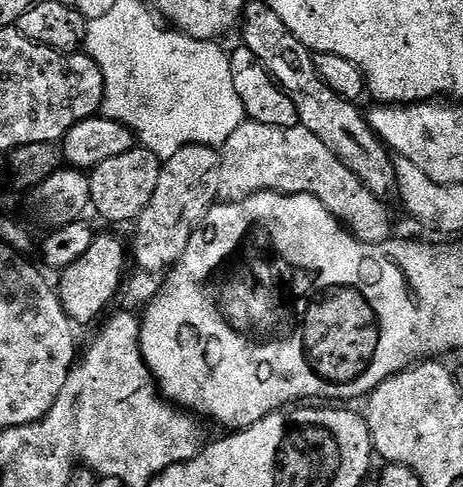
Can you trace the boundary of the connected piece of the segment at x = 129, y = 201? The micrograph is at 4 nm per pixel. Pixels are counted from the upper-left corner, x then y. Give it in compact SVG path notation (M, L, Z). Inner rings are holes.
M135 146L128 150L128 154L108 158L108 162L100 162L100 166L89 169L93 211L98 211L110 224L133 225L140 214L144 214L144 206L152 202L152 194L156 194L156 182L160 182L162 166L163 161L152 154L152 150Z

